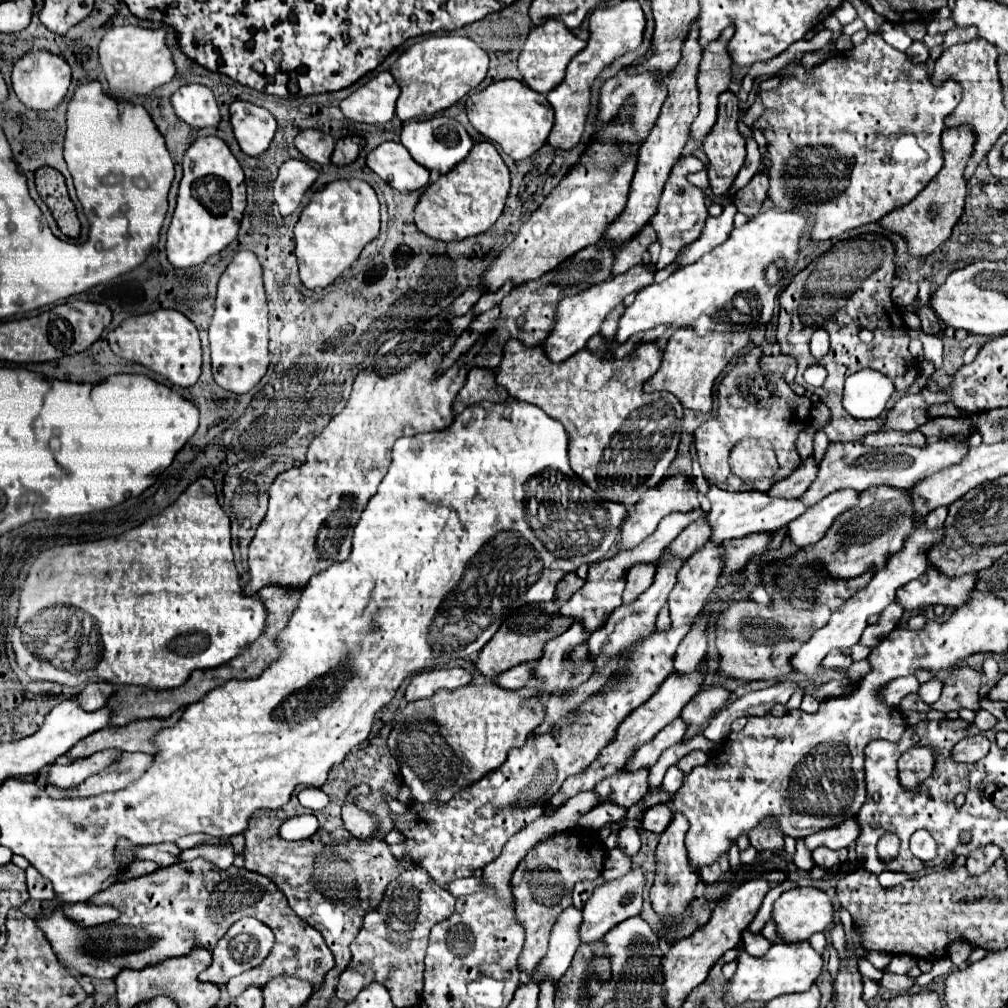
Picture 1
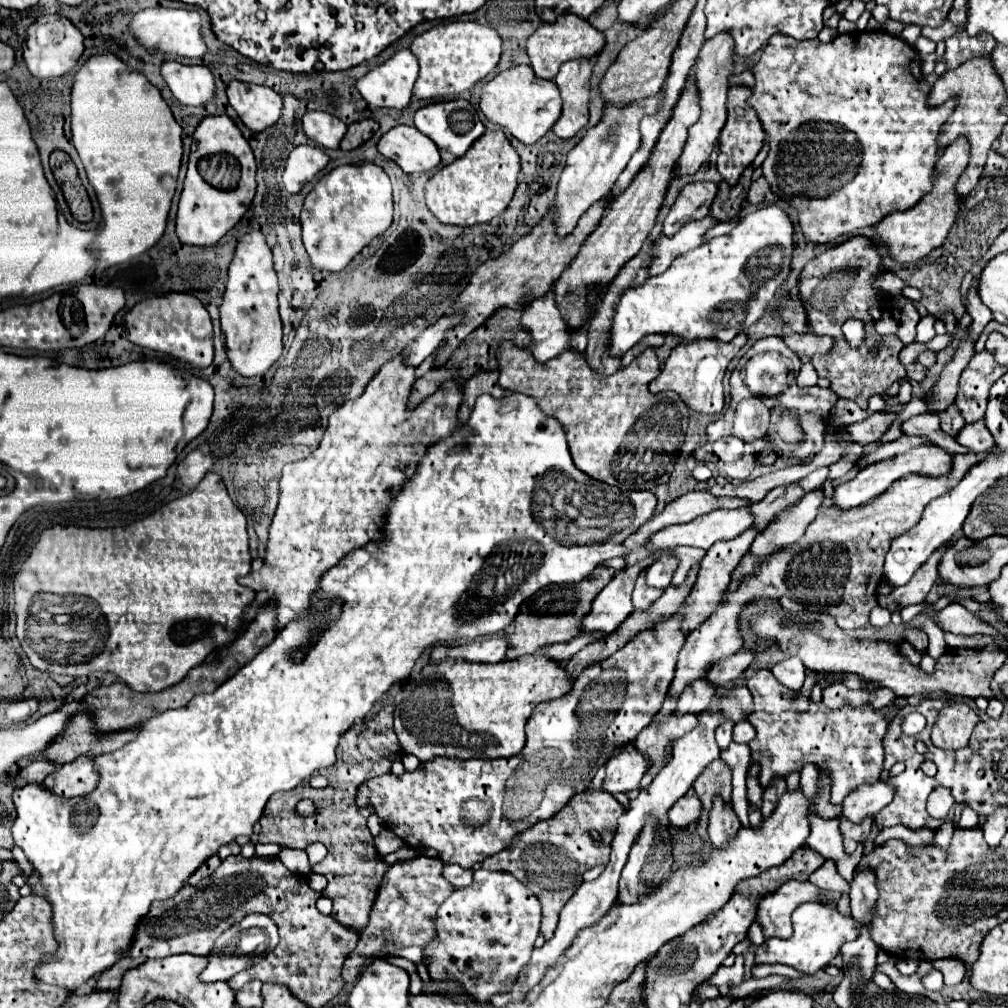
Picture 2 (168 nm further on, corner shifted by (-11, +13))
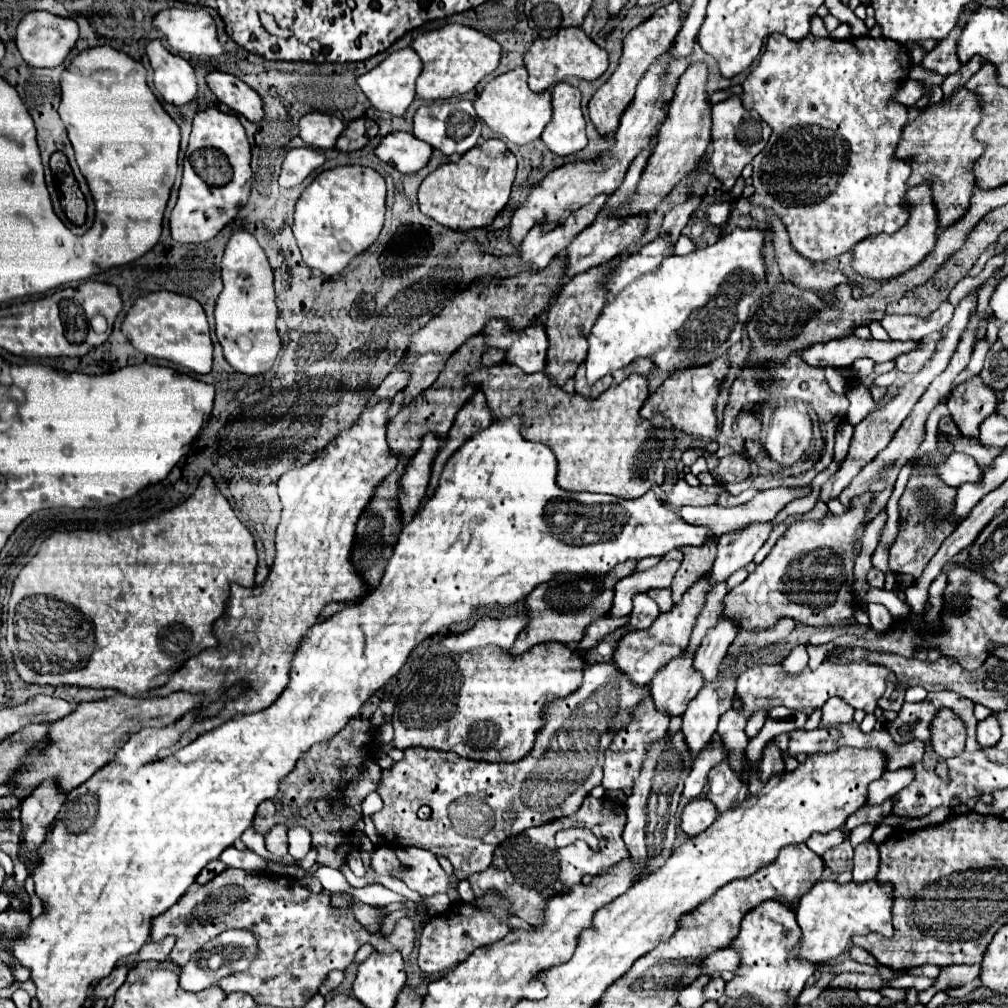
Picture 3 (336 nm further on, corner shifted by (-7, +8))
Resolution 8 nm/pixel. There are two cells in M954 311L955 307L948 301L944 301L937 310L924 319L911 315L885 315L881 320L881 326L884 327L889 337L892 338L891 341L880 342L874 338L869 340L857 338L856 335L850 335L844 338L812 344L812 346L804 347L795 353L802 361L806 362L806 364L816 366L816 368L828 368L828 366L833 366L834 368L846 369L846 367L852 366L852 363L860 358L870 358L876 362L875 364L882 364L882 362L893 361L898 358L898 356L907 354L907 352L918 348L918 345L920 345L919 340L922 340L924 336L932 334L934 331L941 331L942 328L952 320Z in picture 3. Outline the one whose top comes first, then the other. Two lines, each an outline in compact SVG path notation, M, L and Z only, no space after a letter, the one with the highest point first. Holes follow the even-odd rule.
M948 301L937 308L930 316L919 318L911 315L885 315L881 320L891 340L919 341L934 331L941 331L952 320L955 307Z
M850 335L812 344L812 346L804 347L795 353L806 364L816 366L816 368L833 366L834 368L846 369L860 358L870 358L876 362L875 364L893 361L898 356L915 350L918 345L920 345L920 341L891 340L880 342L874 338L869 340Z

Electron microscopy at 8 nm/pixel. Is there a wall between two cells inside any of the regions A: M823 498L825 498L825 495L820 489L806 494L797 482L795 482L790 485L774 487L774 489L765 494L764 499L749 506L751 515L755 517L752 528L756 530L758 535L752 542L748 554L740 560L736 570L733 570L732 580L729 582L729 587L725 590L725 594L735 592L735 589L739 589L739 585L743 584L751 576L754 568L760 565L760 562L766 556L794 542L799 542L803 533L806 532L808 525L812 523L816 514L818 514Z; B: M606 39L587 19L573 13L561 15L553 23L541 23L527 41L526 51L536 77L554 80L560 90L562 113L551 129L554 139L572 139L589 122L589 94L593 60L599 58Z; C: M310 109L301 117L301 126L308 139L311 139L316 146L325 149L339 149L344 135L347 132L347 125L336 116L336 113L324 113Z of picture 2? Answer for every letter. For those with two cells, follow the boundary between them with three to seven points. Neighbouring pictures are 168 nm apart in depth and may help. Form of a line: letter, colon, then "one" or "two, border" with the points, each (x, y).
A: two, border (805, 493), (799, 501), (781, 512), (758, 535)
B: two, border (592, 60), (587, 58), (567, 60), (558, 69), (553, 79)
C: one

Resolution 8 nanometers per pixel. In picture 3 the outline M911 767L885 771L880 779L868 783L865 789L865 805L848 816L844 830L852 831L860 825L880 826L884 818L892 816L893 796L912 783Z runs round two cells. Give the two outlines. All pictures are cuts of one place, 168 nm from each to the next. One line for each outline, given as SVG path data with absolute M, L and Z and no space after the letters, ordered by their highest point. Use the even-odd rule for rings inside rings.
M911 767L899 770L885 771L880 779L868 783L865 789L865 805L879 806L888 799L893 799L895 794L912 783L913 769Z
M893 799L884 801L879 806L862 805L856 813L848 816L844 824L844 830L852 831L860 825L880 826L884 822L884 818L892 816Z

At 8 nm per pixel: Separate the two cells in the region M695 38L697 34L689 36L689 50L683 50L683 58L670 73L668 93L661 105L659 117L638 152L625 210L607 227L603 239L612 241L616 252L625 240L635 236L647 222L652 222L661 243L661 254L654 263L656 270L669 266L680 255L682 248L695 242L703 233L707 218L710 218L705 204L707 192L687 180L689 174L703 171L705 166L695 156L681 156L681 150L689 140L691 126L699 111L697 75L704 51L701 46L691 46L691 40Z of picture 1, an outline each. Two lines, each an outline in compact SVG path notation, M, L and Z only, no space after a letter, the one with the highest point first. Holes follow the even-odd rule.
M697 34L689 36L689 50L683 50L683 58L677 63L670 73L668 82L668 93L660 108L659 117L655 125L647 135L647 139L642 142L638 152L636 170L630 182L629 198L626 201L625 210L614 219L613 224L607 227L603 241L612 241L614 251L618 251L618 246L625 240L635 236L647 222L656 214L658 201L663 193L665 181L673 166L681 156L681 150L691 135L691 126L699 111L699 90L697 87L698 66L701 62L703 48L701 46L691 46L691 40L695 40Z
M680 156L678 162L675 163L671 173L667 177L663 193L658 201L656 214L653 214L652 222L657 238L661 243L660 256L657 262L654 263L656 270L663 270L669 266L680 255L680 251L685 246L695 242L703 233L705 223L709 217L708 209L705 204L707 192L693 186L689 182L689 174L703 171L705 168L703 162L695 156Z

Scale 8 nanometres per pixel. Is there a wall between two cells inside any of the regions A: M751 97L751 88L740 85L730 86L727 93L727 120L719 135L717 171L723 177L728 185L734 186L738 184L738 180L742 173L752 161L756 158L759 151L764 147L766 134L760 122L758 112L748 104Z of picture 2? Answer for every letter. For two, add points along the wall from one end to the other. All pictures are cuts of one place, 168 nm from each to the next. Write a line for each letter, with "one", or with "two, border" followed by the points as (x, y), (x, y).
A: one

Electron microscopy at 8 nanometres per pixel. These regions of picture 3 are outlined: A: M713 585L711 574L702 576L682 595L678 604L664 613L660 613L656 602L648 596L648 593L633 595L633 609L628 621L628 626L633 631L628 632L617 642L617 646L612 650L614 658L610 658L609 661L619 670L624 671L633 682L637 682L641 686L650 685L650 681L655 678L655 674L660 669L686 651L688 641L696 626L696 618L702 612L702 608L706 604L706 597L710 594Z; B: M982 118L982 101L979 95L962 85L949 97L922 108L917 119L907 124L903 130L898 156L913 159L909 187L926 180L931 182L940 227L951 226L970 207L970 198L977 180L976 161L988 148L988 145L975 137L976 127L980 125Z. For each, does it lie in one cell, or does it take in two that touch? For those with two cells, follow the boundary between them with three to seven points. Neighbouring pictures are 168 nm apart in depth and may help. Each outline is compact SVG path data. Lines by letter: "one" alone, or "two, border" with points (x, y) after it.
A: two, border (660, 614), (646, 628), (632, 629)
B: one

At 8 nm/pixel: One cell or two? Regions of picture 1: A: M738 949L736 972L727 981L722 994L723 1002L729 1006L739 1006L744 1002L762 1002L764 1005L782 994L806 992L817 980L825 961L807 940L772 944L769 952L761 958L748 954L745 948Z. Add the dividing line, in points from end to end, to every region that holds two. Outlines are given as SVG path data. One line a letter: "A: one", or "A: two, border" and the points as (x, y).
A: one

